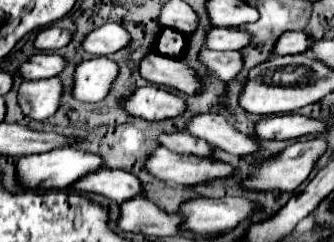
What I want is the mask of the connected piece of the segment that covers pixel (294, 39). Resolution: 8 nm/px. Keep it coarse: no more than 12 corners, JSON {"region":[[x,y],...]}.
{"region":[[301,31],[283,33],[273,55],[301,53],[311,41]]}

